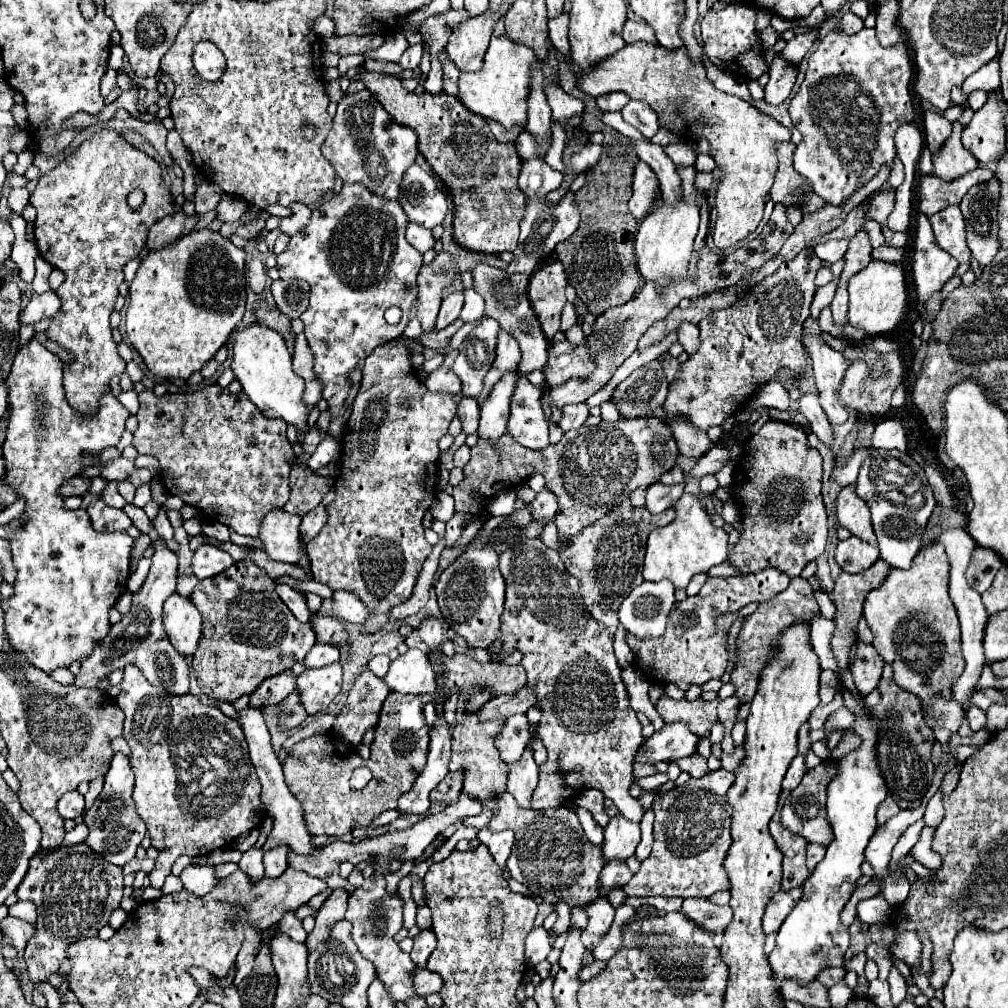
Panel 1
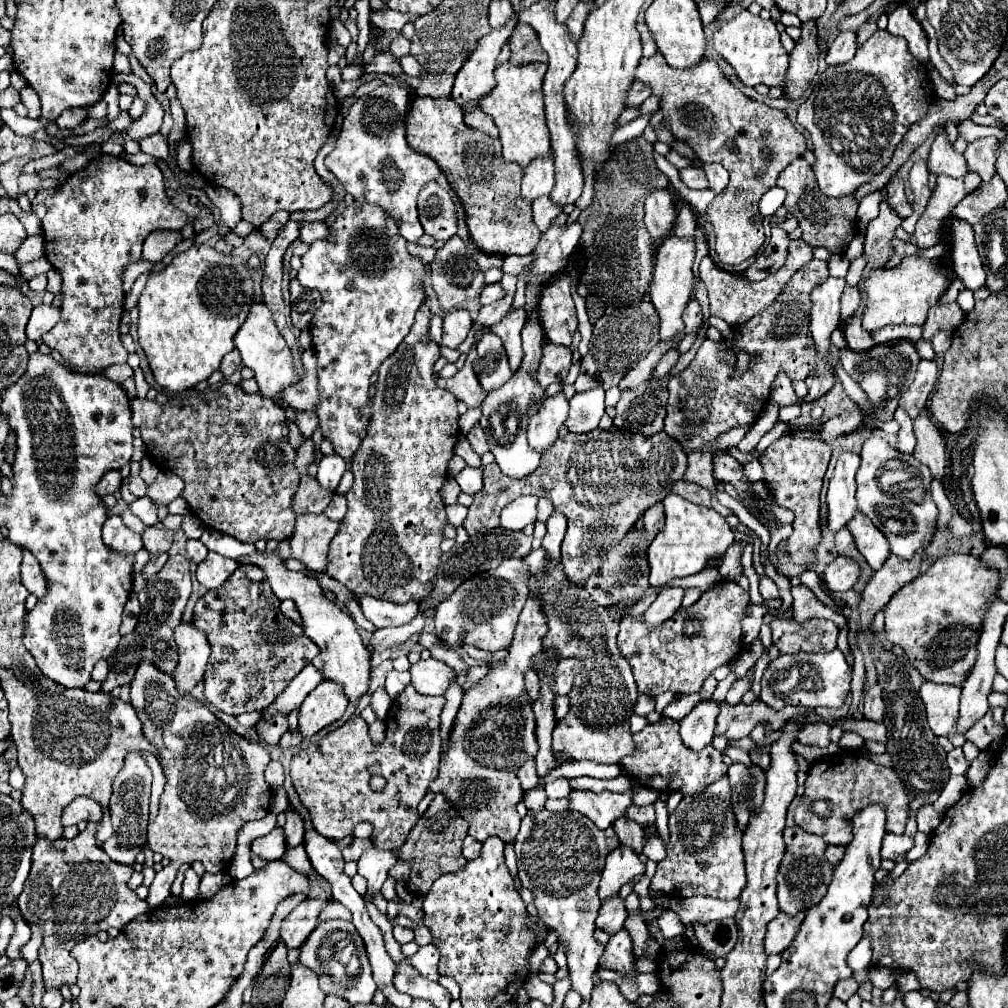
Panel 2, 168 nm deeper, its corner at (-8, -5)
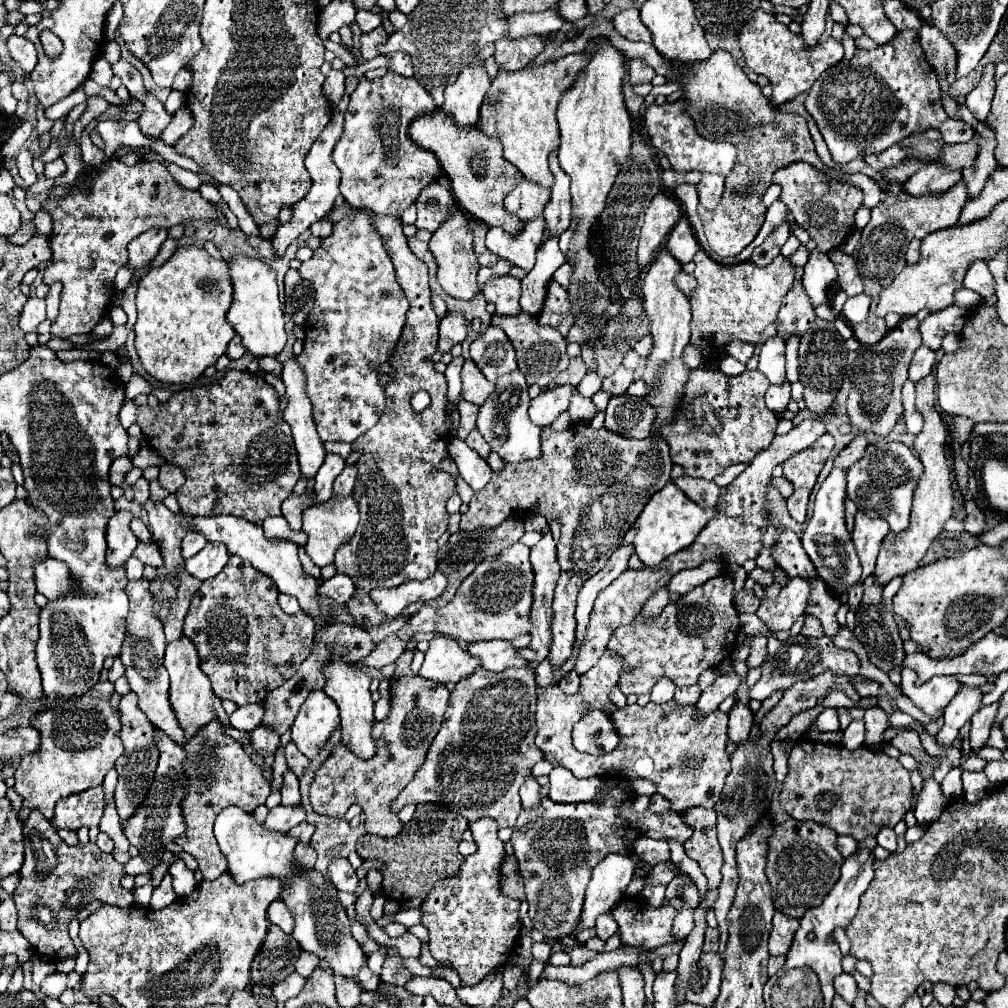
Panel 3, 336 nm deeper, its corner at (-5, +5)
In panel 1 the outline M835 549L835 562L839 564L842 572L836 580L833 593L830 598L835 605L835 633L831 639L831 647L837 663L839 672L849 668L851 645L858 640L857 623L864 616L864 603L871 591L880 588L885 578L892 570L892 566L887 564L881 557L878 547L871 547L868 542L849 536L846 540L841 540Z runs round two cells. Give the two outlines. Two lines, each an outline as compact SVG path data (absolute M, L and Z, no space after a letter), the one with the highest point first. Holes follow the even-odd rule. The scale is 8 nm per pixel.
M852 535L841 540L836 548L835 562L848 574L860 574L880 558L878 547L871 547L868 542Z
M880 557L870 568L867 568L867 570L864 570L860 574L848 574L848 572L843 572L837 578L833 593L830 595L833 601L832 603L835 605L835 609L837 609L834 617L836 629L831 639L831 647L839 665L839 672L848 669L849 664L851 664L851 661L849 661L851 645L858 640L857 623L859 623L860 618L864 616L865 600L871 591L883 585L890 570L892 570L892 566L887 564L887 562Z

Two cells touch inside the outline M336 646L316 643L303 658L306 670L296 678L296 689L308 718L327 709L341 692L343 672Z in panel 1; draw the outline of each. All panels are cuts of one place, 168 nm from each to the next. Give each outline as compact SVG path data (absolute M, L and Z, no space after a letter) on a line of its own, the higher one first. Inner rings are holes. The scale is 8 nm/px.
M316 643L302 661L306 669L318 669L338 662L340 659L339 657L340 651L336 649L336 646Z
M339 661L324 668L303 670L296 678L296 689L308 718L327 709L341 692L342 685L343 672Z

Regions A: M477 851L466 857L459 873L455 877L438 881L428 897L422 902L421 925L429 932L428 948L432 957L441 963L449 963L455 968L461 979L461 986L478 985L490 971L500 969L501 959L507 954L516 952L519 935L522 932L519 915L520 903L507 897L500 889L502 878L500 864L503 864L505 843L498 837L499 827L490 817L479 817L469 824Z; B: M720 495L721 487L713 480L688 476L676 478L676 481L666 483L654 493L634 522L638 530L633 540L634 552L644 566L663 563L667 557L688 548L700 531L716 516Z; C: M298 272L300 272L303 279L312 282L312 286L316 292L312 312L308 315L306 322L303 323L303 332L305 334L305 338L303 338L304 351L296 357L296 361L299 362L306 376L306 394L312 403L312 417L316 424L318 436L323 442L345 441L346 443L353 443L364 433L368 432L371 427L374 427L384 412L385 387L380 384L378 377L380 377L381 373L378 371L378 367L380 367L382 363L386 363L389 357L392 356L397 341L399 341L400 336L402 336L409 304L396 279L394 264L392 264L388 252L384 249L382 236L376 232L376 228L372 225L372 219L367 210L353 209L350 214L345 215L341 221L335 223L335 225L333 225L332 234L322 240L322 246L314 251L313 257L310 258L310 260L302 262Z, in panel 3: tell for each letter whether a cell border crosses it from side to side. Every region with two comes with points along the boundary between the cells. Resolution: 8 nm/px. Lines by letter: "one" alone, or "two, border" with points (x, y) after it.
A: one
B: two, border (674, 482), (697, 504), (715, 508)
C: one

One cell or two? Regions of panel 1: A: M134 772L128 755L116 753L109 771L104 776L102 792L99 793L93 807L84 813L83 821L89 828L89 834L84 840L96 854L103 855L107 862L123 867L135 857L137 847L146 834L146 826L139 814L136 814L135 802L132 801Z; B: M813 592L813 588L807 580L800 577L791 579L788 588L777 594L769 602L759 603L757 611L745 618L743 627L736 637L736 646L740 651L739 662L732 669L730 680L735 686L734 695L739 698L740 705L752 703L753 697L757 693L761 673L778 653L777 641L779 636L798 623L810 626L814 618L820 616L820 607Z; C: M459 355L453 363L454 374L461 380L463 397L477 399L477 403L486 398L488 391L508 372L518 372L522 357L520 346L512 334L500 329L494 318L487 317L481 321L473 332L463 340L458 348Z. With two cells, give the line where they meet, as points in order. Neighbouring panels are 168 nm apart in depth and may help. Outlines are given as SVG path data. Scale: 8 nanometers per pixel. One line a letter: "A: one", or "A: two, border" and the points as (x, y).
A: one
B: one
C: two, border (499, 328), (495, 342), (495, 355), (488, 372), (483, 378), (483, 387), (477, 398)

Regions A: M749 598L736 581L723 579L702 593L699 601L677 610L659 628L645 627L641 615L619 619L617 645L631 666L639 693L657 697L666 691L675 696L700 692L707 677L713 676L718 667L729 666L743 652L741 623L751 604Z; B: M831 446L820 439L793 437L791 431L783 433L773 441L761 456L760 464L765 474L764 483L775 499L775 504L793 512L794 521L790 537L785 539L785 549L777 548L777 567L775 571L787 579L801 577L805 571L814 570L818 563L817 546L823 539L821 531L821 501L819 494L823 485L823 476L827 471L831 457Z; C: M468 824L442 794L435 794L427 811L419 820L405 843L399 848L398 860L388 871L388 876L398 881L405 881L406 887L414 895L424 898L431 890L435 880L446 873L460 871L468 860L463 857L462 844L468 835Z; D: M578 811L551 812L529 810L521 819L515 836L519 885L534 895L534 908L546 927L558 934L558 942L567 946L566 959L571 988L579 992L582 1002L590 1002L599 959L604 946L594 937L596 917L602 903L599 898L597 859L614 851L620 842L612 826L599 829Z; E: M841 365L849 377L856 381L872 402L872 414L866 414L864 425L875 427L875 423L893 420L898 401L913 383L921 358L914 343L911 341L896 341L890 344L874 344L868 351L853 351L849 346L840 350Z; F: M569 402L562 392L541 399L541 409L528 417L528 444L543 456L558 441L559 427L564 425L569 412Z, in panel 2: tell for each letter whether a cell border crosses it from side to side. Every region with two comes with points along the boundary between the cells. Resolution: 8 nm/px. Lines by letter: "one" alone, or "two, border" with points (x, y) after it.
A: one
B: one
C: two, border (398, 860), (405, 859), (410, 864), (407, 881)
D: one
E: one
F: one

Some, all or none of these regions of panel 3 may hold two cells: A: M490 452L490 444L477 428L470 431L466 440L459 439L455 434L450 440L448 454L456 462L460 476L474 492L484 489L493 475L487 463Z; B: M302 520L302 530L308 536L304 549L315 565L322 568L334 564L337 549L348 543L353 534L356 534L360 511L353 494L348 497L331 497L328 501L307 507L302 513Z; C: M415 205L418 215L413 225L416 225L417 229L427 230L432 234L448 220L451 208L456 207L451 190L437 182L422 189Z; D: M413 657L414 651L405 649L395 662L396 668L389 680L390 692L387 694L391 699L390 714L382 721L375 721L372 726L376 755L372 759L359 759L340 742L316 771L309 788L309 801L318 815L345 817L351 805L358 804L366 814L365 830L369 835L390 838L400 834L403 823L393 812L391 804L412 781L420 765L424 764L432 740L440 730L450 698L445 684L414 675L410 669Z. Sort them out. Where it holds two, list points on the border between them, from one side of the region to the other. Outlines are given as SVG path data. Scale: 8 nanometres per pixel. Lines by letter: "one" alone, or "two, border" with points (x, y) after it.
A: two, border (465, 440), (477, 454), (486, 460)
B: one
C: one
D: one

